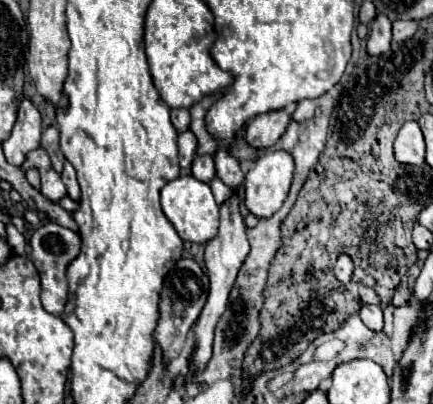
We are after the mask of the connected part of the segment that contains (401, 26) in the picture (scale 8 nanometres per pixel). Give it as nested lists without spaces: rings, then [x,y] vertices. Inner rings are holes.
[[[393,21],[393,41],[403,43],[417,31],[417,21]]]

